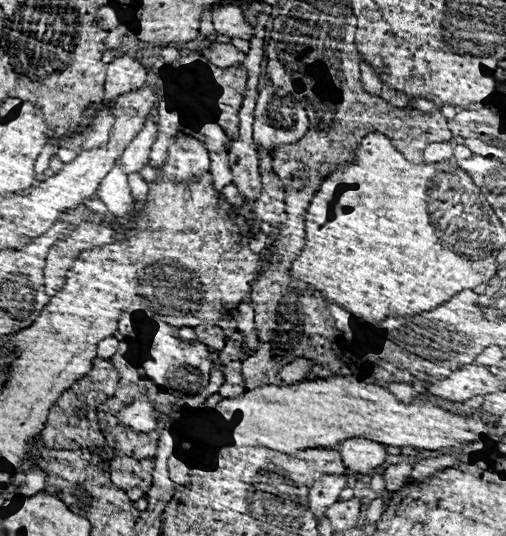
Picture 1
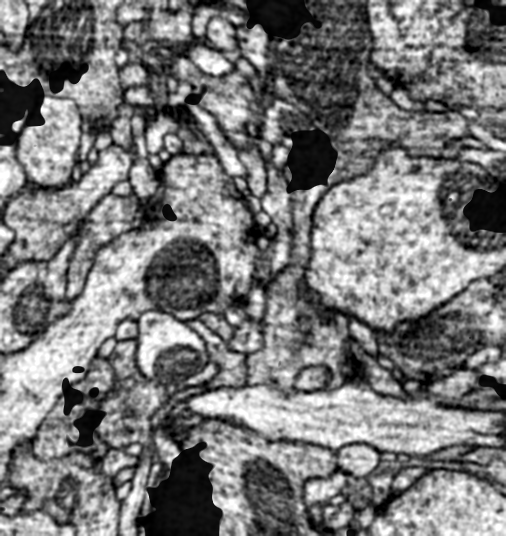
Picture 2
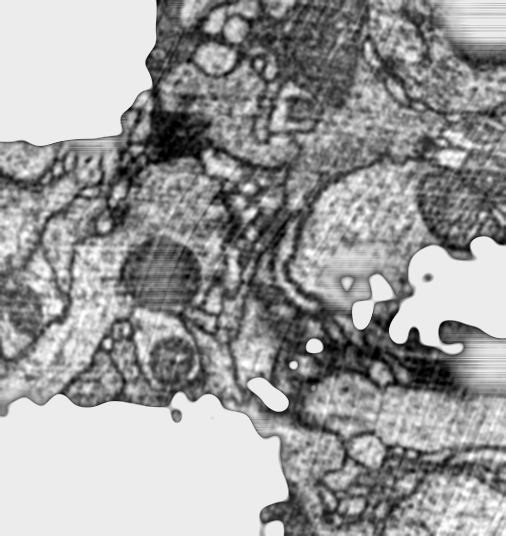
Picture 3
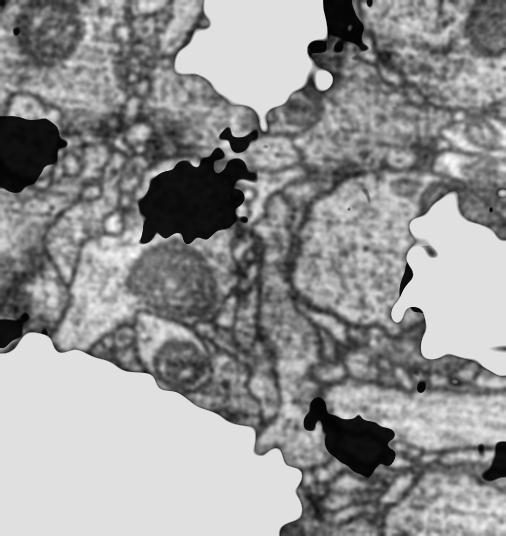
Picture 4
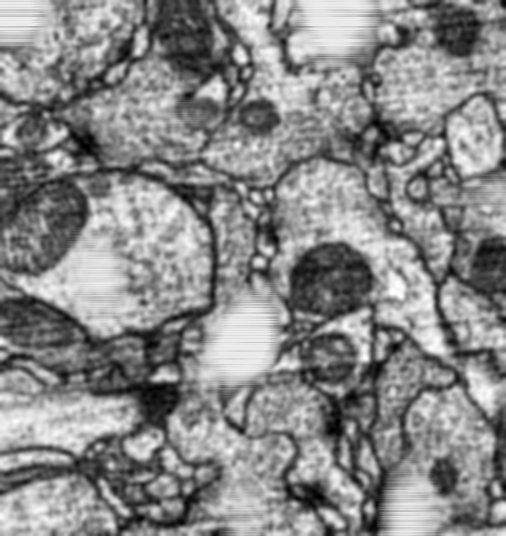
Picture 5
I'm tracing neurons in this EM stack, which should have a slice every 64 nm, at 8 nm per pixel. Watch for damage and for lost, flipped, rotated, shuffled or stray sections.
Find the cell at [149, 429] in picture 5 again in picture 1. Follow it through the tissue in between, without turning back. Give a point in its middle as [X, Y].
[362, 455]

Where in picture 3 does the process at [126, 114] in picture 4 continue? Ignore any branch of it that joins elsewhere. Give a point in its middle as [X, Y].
[129, 116]

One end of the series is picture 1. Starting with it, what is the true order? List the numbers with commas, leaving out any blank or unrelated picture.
1, 2, 3, 4, 5

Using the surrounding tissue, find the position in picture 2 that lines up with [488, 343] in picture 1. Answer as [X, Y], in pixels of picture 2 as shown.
[488, 339]

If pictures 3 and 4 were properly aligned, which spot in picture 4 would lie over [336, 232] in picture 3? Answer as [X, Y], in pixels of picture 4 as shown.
[336, 240]

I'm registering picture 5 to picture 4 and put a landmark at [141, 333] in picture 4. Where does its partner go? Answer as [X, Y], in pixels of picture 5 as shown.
[364, 333]

